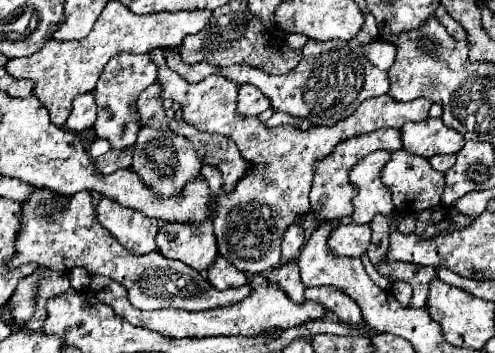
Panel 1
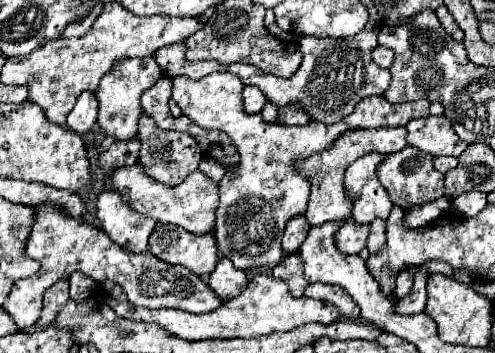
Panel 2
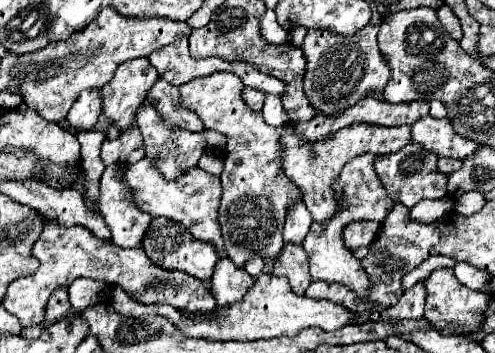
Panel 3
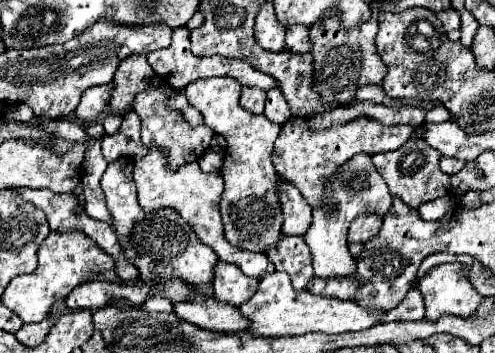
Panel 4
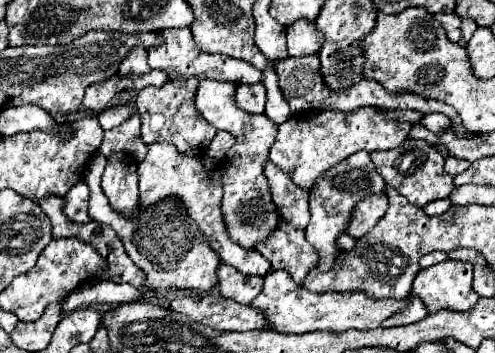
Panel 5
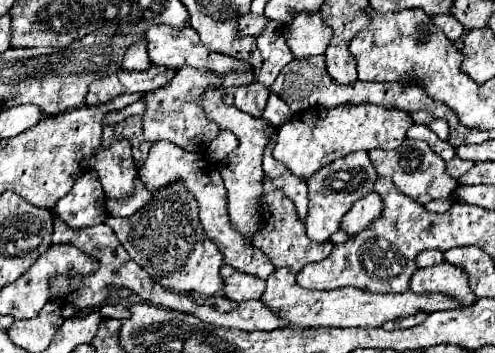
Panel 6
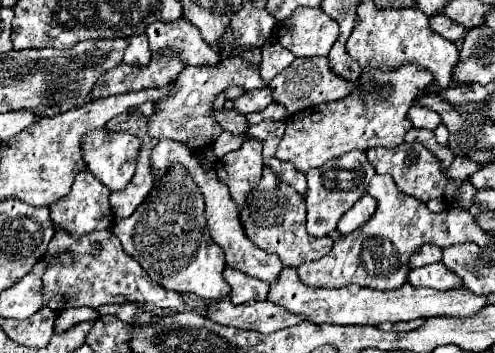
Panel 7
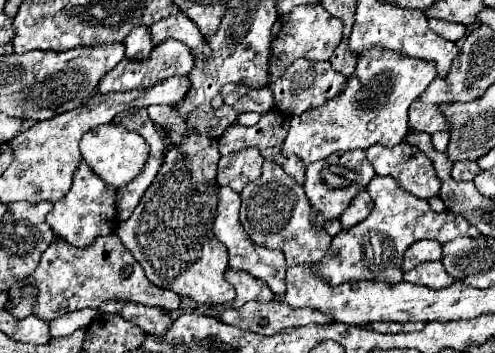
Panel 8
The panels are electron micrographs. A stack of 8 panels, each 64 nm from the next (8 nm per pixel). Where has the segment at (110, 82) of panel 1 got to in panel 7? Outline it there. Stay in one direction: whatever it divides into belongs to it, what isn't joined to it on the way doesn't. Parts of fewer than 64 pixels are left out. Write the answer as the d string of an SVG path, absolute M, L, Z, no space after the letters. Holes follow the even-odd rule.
M136 34L136 36L130 36L130 44L126 48L126 54L124 54L124 62L126 64L148 64L148 60L152 58L152 52L150 52L150 46L148 46L148 40L146 40L146 34Z

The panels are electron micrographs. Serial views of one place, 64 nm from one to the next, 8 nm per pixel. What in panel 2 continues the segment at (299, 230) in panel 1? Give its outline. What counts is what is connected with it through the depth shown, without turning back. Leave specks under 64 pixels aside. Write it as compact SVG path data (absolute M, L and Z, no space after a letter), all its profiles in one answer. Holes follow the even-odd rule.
M298 214L292 220L288 220L286 230L284 230L284 238L282 238L284 252L296 252L300 248L300 244L306 240L308 230L310 230L310 224L304 214Z

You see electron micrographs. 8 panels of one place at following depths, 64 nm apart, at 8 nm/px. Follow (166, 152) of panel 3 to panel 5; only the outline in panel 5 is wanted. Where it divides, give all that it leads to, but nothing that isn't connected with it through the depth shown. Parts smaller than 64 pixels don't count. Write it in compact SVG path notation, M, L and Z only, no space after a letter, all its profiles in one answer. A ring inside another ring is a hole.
M192 76L188 80L174 78L160 88L152 86L152 88L144 88L136 94L138 114L142 118L142 140L146 144L174 142L174 146L180 152L190 154L190 156L196 156L196 154L202 154L208 150L208 144L212 142L212 138L218 130L212 124L208 124L194 106L198 82L200 82L200 78L196 78L196 76Z

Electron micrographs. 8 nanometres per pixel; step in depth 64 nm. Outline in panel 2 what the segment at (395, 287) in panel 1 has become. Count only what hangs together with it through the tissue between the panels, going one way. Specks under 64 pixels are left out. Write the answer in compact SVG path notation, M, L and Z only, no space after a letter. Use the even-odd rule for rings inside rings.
M404 270L404 272L398 274L398 280L396 280L396 294L398 294L398 298L408 296L408 292L412 288L412 282L414 282L412 278L414 278L412 270Z

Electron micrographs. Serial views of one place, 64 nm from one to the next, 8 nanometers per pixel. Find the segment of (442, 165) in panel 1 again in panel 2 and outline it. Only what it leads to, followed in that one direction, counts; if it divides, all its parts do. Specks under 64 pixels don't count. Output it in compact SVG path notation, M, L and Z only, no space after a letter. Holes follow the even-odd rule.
M440 156L440 158L434 158L434 168L438 170L438 172L442 172L442 174L446 174L448 170L452 170L452 168L456 168L458 166L458 158L444 158L444 156Z

